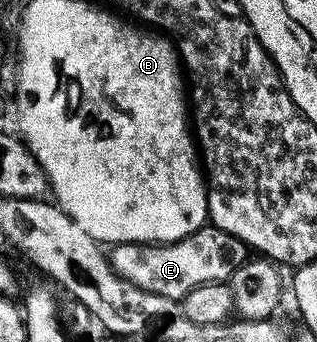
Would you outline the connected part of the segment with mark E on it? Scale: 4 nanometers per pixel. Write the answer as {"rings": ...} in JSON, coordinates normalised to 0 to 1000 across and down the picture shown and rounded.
{"rings":[[[659,652],[618,670],[562,705],[530,711],[435,711],[397,705],[353,719],[341,743],[344,772],[401,827],[426,827],[451,851],[514,863],[527,874],[568,883],[615,839],[659,833],[672,822],[719,825],[735,798],[779,760],[779,719],[754,693],[688,670]]]}

